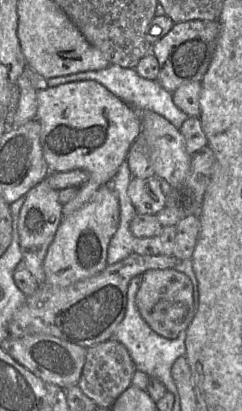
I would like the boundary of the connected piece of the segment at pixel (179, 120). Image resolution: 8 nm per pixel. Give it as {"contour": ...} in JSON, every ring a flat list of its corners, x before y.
{"contour":[[111,63,108,67,102,70,84,71,66,76,49,78,47,79,47,84,49,87,53,87,80,80,95,80,106,87,123,102,135,109,138,113,146,110,153,111,163,116,178,129,180,129,183,122,189,117,175,105,171,92,160,85,157,80,149,80,140,76,134,68,125,68]]}

